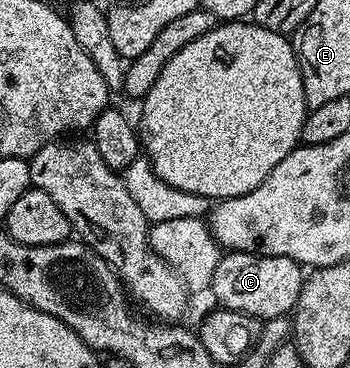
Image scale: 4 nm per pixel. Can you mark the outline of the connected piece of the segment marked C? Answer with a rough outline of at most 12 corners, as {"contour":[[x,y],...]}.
{"contour":[[250,251],[221,254],[210,295],[261,321],[288,315],[301,264]]}

